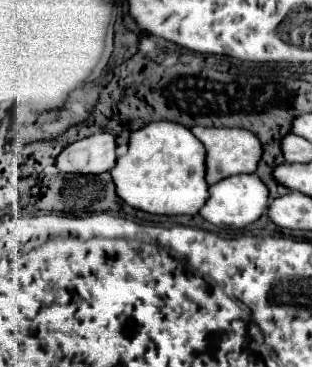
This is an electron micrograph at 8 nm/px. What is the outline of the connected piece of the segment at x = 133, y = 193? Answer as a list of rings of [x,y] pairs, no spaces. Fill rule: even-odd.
[[[155,121],[131,133],[129,151],[111,171],[119,199],[153,215],[195,215],[209,193],[205,183],[205,147],[193,133],[173,121]]]

